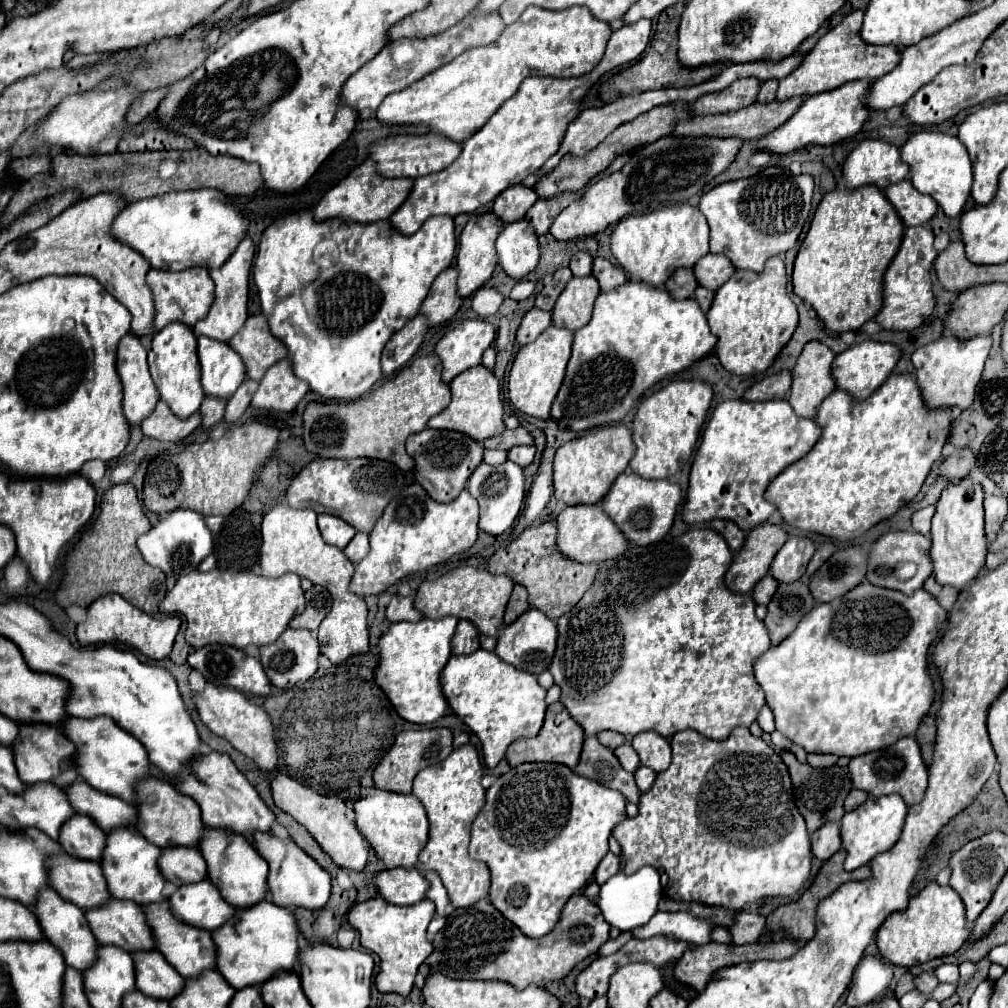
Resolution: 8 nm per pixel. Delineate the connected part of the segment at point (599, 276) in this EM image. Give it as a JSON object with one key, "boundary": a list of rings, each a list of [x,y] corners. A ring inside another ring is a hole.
{"boundary":[[[594,258],[594,266],[592,266],[592,276],[598,280],[600,290],[602,292],[610,292],[616,286],[622,286],[626,282],[624,272],[614,266],[612,262],[604,260],[604,258]]]}

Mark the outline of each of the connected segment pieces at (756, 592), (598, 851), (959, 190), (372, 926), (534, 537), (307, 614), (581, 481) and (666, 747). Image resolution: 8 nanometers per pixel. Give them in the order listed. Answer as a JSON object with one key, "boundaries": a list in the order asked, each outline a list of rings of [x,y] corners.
{"boundaries":[[[[766,574],[766,576],[754,586],[754,590],[752,590],[752,598],[754,598],[754,602],[766,606],[766,604],[770,602],[770,598],[772,598],[776,586],[778,586],[778,582],[776,582],[770,574]]],[[[520,764],[500,776],[486,790],[486,804],[472,824],[470,838],[470,856],[486,862],[490,868],[490,902],[494,908],[528,938],[548,934],[556,926],[562,906],[588,884],[598,862],[606,856],[614,824],[626,818],[624,806],[626,800],[622,794],[594,780],[586,780],[562,764]]],[[[916,132],[900,148],[902,160],[910,166],[912,186],[936,200],[946,216],[960,216],[972,188],[972,162],[956,136],[942,132]]],[[[376,896],[362,904],[356,904],[348,912],[348,924],[360,932],[360,944],[380,958],[380,970],[374,980],[378,992],[396,992],[402,996],[410,994],[418,966],[426,960],[428,954],[432,954],[432,942],[428,942],[426,936],[426,928],[432,918],[434,902],[426,898],[412,906],[394,906]]],[[[544,522],[538,526],[526,528],[518,538],[514,538],[506,548],[496,550],[486,566],[492,574],[508,574],[516,584],[522,584],[528,590],[528,602],[532,608],[538,608],[548,618],[556,620],[562,614],[570,612],[582,594],[594,582],[598,572],[596,564],[580,564],[564,558],[556,550],[556,526],[554,522]]],[[[312,586],[306,592],[306,610],[290,620],[290,628],[306,628],[310,632],[316,632],[320,622],[330,612],[332,598],[322,586]]],[[[604,426],[596,428],[582,438],[562,444],[554,456],[554,496],[558,502],[576,506],[576,504],[598,504],[618,474],[626,472],[628,462],[634,456],[632,432],[624,426]]],[[[640,732],[632,740],[634,750],[640,756],[640,762],[654,772],[664,772],[670,766],[670,744],[658,732]]]]}

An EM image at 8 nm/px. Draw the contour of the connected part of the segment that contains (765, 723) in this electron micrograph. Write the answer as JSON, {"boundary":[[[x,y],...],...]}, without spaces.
{"boundary":[[[764,706],[762,710],[760,710],[760,714],[758,714],[758,718],[756,718],[756,722],[760,724],[760,728],[764,730],[764,732],[774,732],[774,716],[772,716],[772,712],[770,712],[770,708],[768,706]]]}

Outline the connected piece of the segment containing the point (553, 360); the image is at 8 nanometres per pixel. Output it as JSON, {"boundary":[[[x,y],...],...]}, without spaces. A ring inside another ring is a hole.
{"boundary":[[[550,326],[544,330],[534,342],[522,346],[514,358],[510,380],[508,380],[508,396],[510,402],[524,414],[548,420],[550,406],[554,402],[554,394],[558,394],[558,386],[566,374],[566,364],[572,348],[572,332],[566,328]]]}

